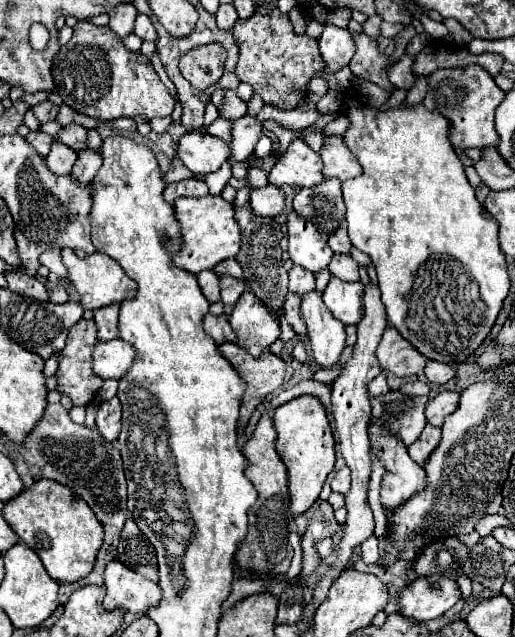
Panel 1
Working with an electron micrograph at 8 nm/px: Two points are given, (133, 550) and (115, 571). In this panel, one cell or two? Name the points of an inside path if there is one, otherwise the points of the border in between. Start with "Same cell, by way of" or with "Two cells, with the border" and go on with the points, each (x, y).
Two cells, with the border (117, 558), (136, 573), (140, 573), (141, 576), (147, 577), (150, 581), (158, 584)

